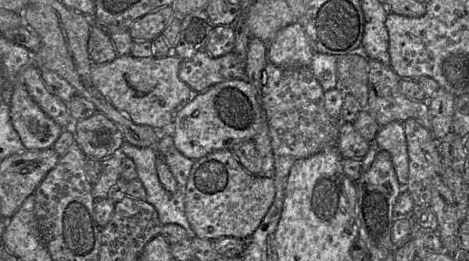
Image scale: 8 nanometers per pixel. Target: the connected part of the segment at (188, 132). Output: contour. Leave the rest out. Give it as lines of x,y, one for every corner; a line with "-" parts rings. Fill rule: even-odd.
245,78
217,83
196,93
175,113
171,134
176,148
186,157
198,160
239,142
255,138
262,120
262,106
256,89

